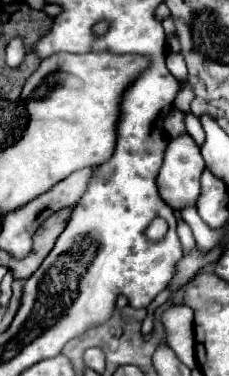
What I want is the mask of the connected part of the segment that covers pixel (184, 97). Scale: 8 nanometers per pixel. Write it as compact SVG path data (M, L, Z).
M186 82L186 84L182 86L182 90L178 92L174 106L176 106L178 110L182 110L182 112L188 112L188 110L190 110L192 100L194 100L194 88L192 88L192 84L190 84L190 82Z

